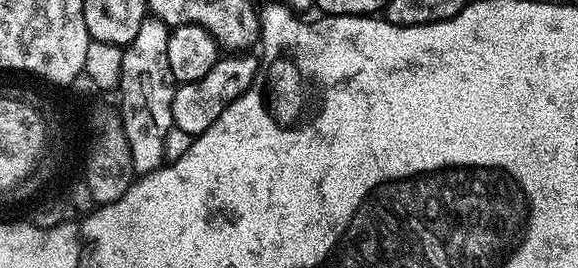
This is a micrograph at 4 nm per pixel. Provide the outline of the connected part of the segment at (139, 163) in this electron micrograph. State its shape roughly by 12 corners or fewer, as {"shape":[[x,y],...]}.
{"shape":[[144,17],[123,50],[119,117],[134,170],[164,165],[177,83],[169,28]]}

